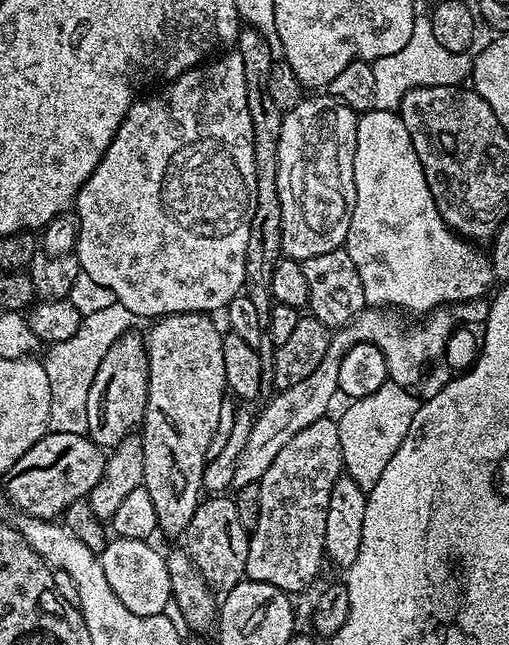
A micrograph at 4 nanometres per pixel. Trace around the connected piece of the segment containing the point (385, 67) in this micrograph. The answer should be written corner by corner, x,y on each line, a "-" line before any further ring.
424,14
417,15
410,40
406,42
402,50
371,63
374,70
373,109
375,111
397,111
405,94
422,86
454,85
459,87
471,77
472,62
473,57
469,51
450,51
446,49
446,46
441,46
434,35
431,17

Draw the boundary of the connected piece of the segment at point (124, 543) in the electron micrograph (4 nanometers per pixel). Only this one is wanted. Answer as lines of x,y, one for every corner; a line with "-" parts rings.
109,539
103,553
99,555
102,574
106,574
106,582
110,582
110,590
118,594
122,606
139,616
159,616
165,611
173,599
170,574
167,573
165,557
152,549
147,540

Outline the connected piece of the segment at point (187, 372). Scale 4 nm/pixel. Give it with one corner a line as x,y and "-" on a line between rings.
177,312
174,316
166,316
155,321
156,324
149,332
146,332
148,345
148,401
146,402
146,414
142,425
142,447
144,450
144,482
143,487
154,498
154,514
158,514
157,529
168,536
183,537
190,526
190,520
194,512
198,510
202,501
202,489
204,486
204,465
208,463
207,447
214,437
215,428
218,426
219,414
225,406
226,397
226,371
223,365
223,340
221,330
216,329
216,324
211,315
202,312

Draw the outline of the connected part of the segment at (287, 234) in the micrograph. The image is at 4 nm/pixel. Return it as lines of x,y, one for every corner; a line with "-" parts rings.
312,94
300,101
294,110
284,113
282,134
278,138
278,198
282,202
282,253
289,260
304,261
314,258
318,254
326,254
330,250
341,247
347,238
350,228
352,211
356,205
356,191
354,190
354,146
356,145
356,122
358,116
352,109
347,108
340,100
327,94

